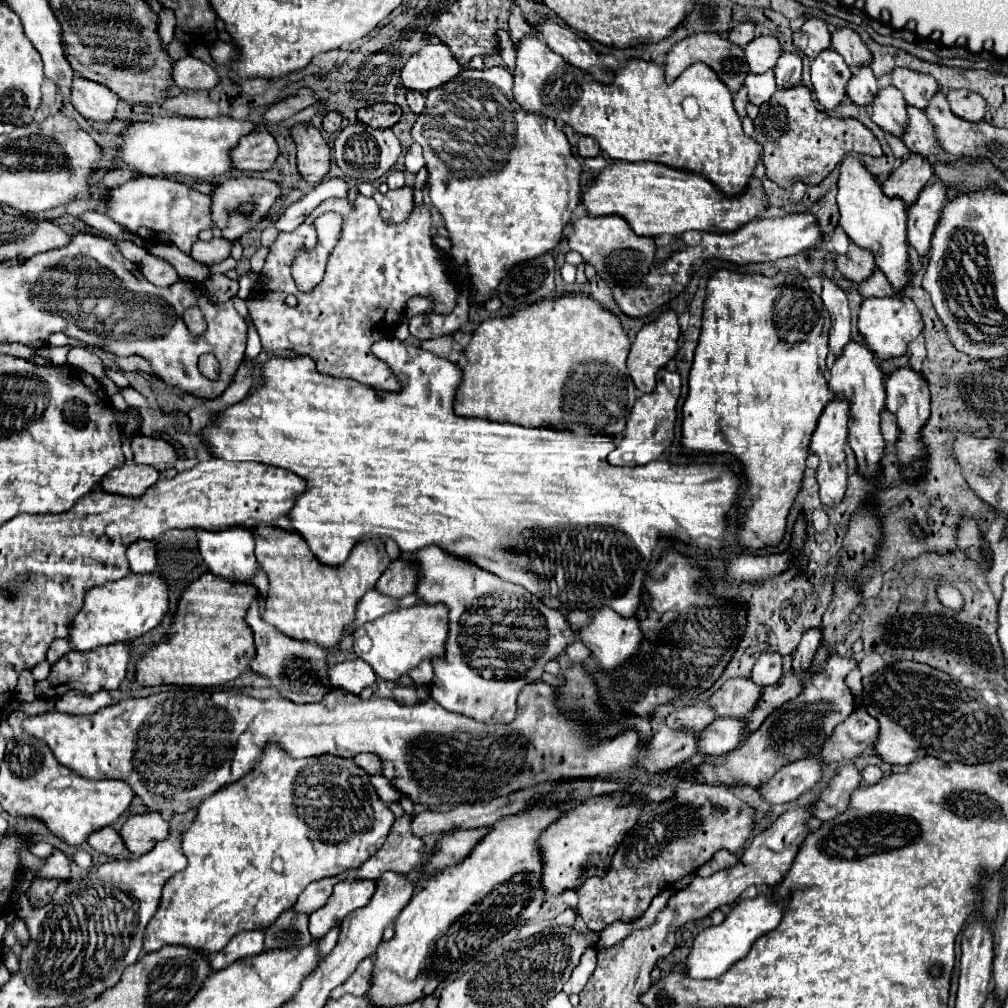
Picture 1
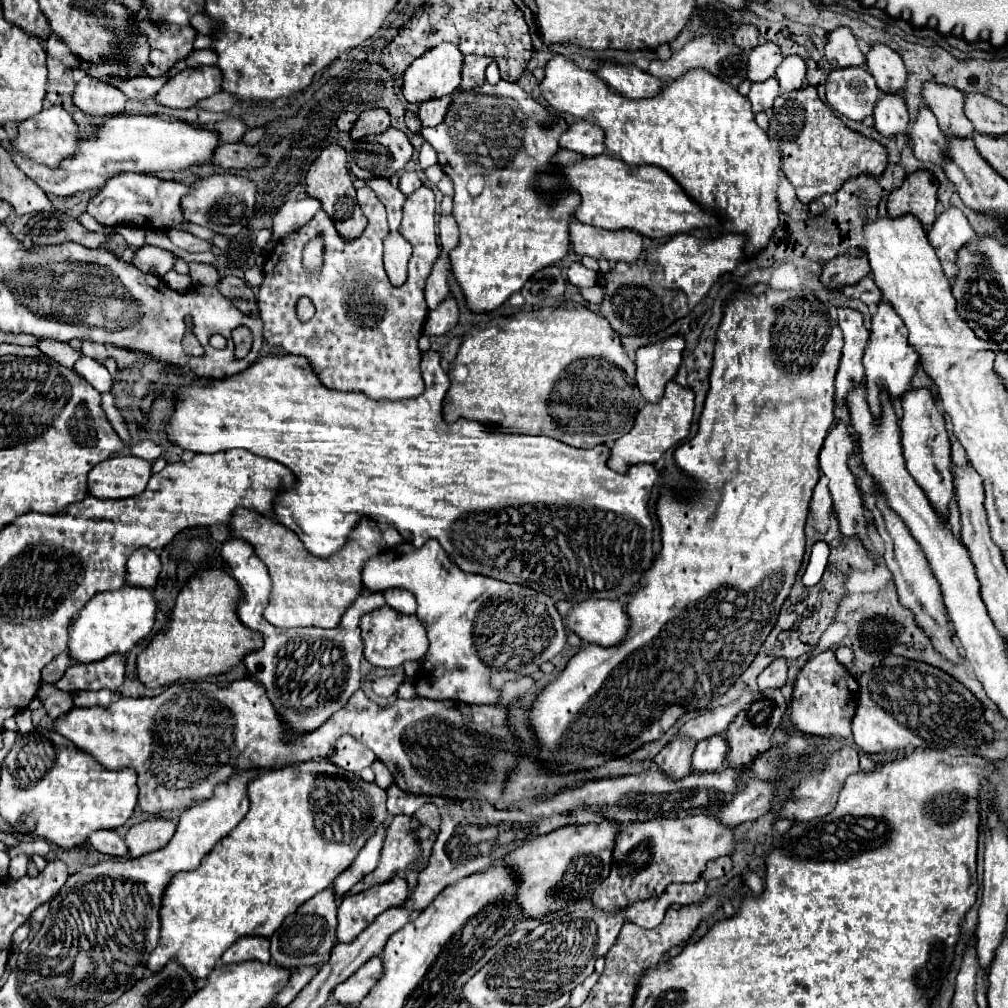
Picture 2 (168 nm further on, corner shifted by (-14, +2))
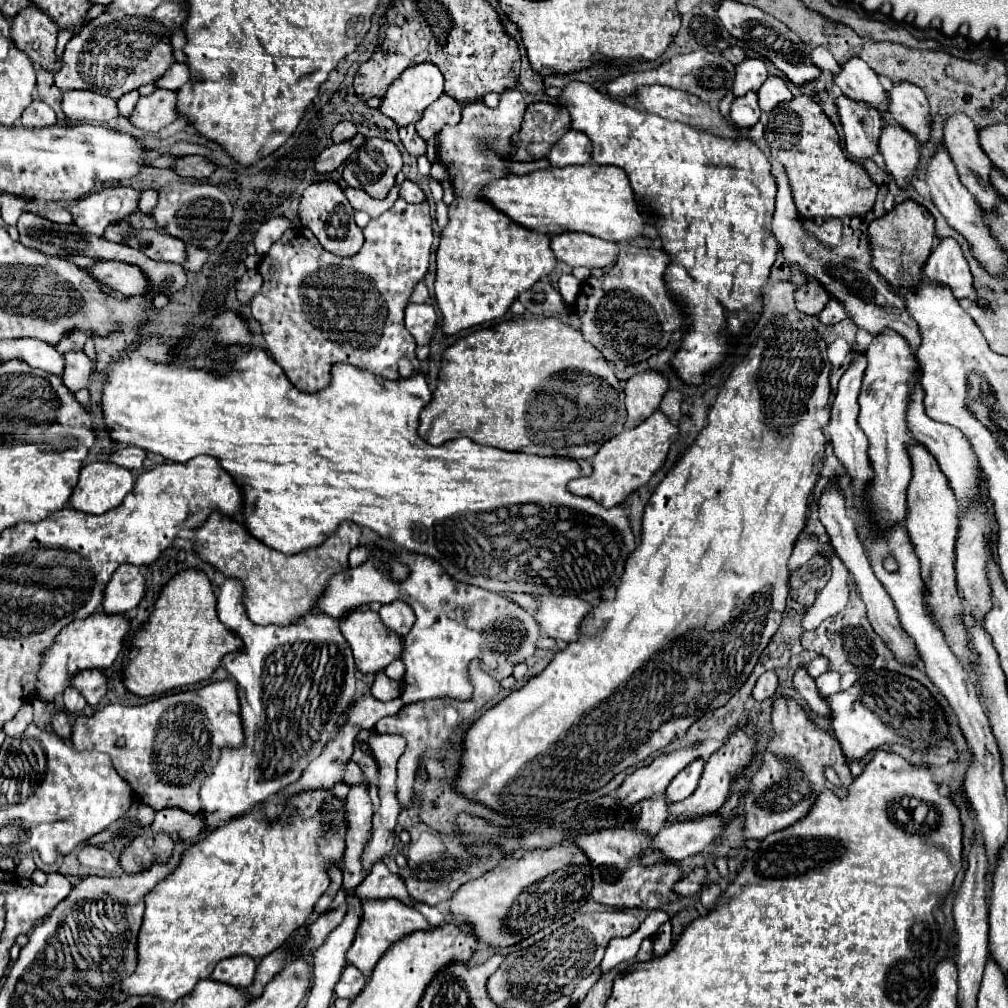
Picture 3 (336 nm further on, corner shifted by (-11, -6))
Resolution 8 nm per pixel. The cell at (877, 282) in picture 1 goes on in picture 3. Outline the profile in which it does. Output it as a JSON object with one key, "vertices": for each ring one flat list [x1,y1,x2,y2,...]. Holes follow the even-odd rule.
{"vertices":[[831,299,831,301,827,303,827,307,819,313,819,319,821,319,825,325,839,323,839,321,841,321,841,319,845,319,845,317,847,317,847,311,845,311,843,303,841,303,841,301,837,301,837,299]]}

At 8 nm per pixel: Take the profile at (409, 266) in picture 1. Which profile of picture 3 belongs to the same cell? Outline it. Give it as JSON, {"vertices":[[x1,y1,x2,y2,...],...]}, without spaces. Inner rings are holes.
{"vertices":[[397,199,389,211,367,223,365,243,353,257,341,259,331,255,307,229,291,229,283,233,283,237,259,263,263,287,251,299,251,315,261,323,267,351,283,367,285,375,299,391,317,393,325,389,335,363,351,363,389,381,401,379,397,367,401,359,411,361,415,371,419,371,419,359,415,357,415,337,405,329,403,315,415,285,429,269,431,243,433,229,429,203,423,201,411,205,405,199]]}

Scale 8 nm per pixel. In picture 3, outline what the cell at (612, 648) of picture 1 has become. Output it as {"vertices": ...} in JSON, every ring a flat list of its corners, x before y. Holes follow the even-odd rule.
{"vertices":[[543,595,539,599,539,611,535,619,541,623,541,631,553,639,565,643,577,641,581,637,581,625,585,617,593,611,593,605,577,597,553,597]]}

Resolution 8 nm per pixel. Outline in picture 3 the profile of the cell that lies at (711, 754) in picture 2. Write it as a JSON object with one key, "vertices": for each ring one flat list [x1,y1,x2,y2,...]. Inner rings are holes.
{"vertices":[[695,759,693,763,689,763,667,787,665,795,669,801,683,801,687,799,689,795,693,795,693,791,697,789,699,785,699,779,701,779,701,773,703,773,703,767,705,767,705,761,703,759]]}

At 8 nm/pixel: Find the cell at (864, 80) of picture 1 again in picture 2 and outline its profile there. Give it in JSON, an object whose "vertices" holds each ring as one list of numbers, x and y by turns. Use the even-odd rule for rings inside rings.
{"vertices":[[882,95,874,109,874,127,884,137,898,137,904,135,910,125,906,103,900,95]]}

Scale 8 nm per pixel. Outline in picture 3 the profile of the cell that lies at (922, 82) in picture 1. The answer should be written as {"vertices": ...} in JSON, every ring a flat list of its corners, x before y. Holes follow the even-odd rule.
{"vertices":[[953,113,945,119,943,123,943,143,957,167,957,173,959,173,959,179,961,183,973,193,973,197,983,205,983,207,993,207,995,205,995,191,989,183,989,171,991,171,991,161,987,159,987,155,983,153,981,145,979,145,979,139,977,139,977,127,973,123,971,117,967,117,965,113]]}

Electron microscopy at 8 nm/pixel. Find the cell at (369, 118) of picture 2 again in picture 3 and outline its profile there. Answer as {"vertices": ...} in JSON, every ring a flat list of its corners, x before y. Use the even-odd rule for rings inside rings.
{"vertices":[[357,133,357,135,355,135,353,139,349,139,349,141,343,141,343,143,337,143,337,145,327,147,327,149,319,155,319,159,317,159,317,163,315,163,315,169,317,169,319,173,335,171,363,141,365,141,365,137,363,137,361,133]]}

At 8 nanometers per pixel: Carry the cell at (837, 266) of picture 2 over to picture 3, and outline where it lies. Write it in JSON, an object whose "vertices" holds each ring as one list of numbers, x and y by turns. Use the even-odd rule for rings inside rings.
{"vertices":[[817,279,805,281,795,293,797,309,807,315,819,315,819,311,823,311,823,307,827,305,829,299,831,299,829,291]]}

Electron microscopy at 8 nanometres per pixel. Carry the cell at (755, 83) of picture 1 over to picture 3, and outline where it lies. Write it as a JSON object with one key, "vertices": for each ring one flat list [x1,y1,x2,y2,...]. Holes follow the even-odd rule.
{"vertices":[[751,91,743,97,737,97,731,105,731,119,735,127,753,127,759,121,761,115,761,107,759,107,759,99,757,93]]}

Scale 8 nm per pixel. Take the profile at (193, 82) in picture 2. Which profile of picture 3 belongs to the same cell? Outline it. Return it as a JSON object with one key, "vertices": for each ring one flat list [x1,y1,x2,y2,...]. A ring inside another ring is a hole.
{"vertices":[[157,89,153,95,141,97,131,115,131,121,145,131,159,131,167,127,179,117,175,109,175,97,177,91,171,89]]}

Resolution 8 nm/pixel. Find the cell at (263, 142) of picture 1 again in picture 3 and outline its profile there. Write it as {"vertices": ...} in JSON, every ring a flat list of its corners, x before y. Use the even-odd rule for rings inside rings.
{"vertices":[[185,155,175,163,175,171,183,177,197,177,197,179,205,179,209,177,213,171,217,169,215,163,207,161,201,155]]}

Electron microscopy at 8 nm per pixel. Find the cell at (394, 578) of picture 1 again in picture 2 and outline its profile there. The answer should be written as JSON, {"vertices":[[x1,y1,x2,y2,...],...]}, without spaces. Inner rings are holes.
{"vertices":[[390,589,390,591,384,591,384,597,386,597,386,603,402,613,402,615,414,615,416,613,416,599,414,595,410,595,410,591,398,591,398,589]]}

